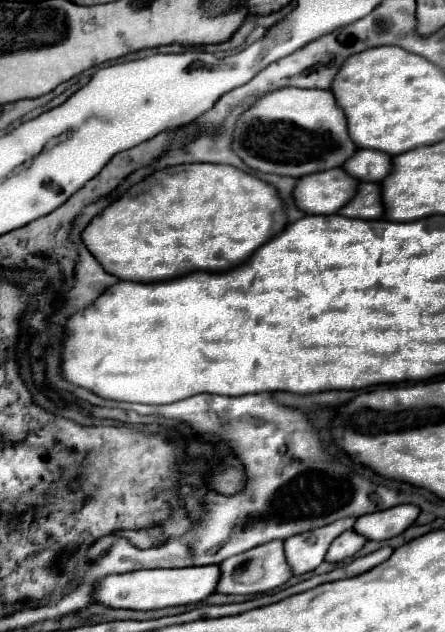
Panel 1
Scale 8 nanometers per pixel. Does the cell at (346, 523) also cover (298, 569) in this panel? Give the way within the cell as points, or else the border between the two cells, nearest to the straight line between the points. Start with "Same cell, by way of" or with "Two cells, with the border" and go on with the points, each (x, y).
Same cell, by way of (323, 542), (309, 555), (299, 566)

